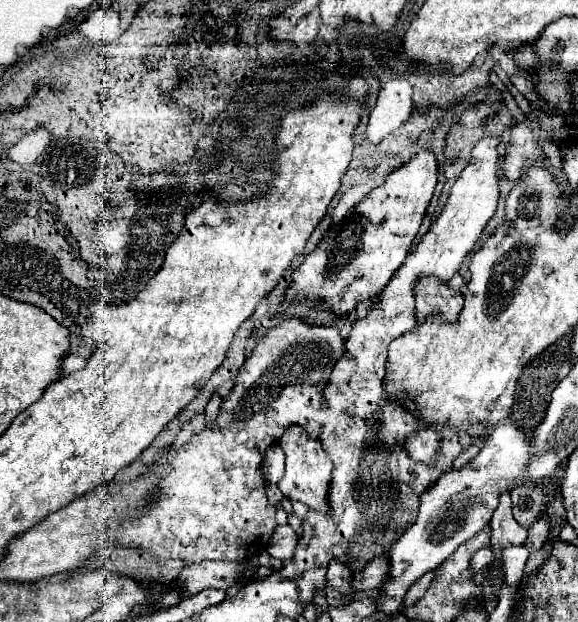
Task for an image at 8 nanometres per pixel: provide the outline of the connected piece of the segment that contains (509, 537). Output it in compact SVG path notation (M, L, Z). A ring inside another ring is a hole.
M511 487L499 495L499 505L493 511L491 517L491 529L493 529L493 543L491 549L493 553L501 553L501 549L509 545L523 545L527 539L527 529L523 529L511 513Z

